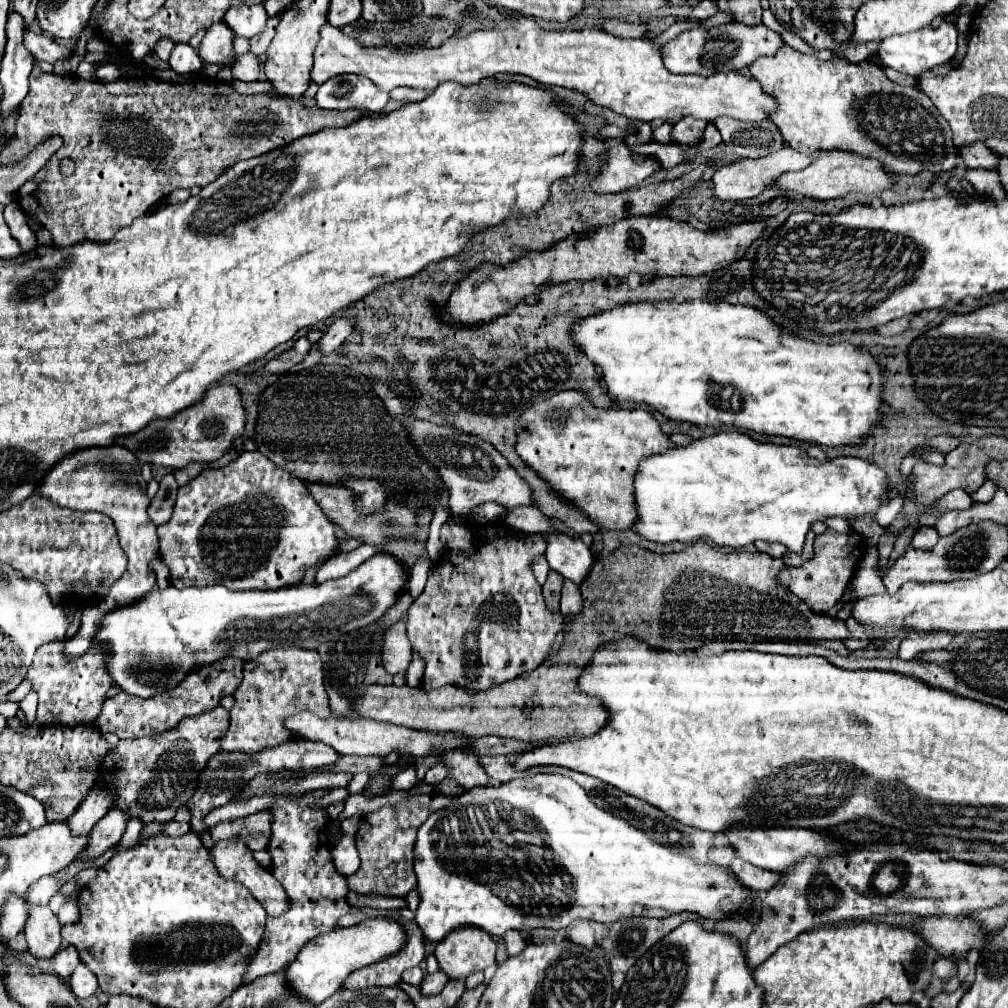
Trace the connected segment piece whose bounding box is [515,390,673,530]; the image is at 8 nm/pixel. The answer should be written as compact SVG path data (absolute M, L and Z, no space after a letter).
M579 390L533 404L515 424L517 454L567 500L583 508L601 530L627 530L637 522L633 480L641 460L667 452L673 442L647 410L595 408Z

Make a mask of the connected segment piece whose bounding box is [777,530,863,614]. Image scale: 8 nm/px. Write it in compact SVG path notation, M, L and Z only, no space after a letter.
M827 530L825 534L815 538L815 556L811 562L805 562L797 568L785 568L779 572L779 582L789 588L795 596L799 596L813 612L829 612L841 598L847 582L855 574L855 568L861 560L863 546L859 540L851 540L849 534L837 534L835 530Z

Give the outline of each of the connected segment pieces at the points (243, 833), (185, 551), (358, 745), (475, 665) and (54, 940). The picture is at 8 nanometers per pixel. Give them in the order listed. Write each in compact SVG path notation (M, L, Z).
M257 812L251 814L251 818L237 818L237 820L225 820L219 822L213 830L215 830L215 840L233 840L233 838L241 838L249 844L249 850L263 850L269 844L269 836L271 836L271 828L269 828L269 820L271 814L265 812Z
M243 450L227 466L203 470L195 480L181 486L171 520L161 524L157 534L161 558L165 558L175 588L225 584L229 590L275 590L285 584L297 584L309 568L337 554L339 540L335 528L313 496L309 496L303 480L277 468L261 452Z
M299 712L295 716L289 716L285 720L285 726L293 732L299 734L307 740L319 740L329 744L331 748L335 748L339 754L359 754L359 756L387 756L391 750L397 750L399 754L407 754L413 758L425 756L429 754L433 748L443 750L455 750L461 748L463 738L453 734L453 732L445 732L445 734L433 734L433 732L421 732L421 730L411 730L405 726L395 726L395 724L385 724L385 722L377 722L377 720L349 720L349 718L337 718L337 716L329 716L327 720L311 714L311 712Z
M533 536L529 540L495 538L491 544L479 544L475 558L451 552L443 552L439 556L439 568L429 574L423 594L411 604L405 616L407 636L413 650L425 660L421 682L425 690L445 684L463 686L473 692L489 690L535 670L547 658L547 652L561 630L561 612L549 612L541 596L541 586L531 572L531 560L543 552L545 540L541 536Z
M33 906L25 924L29 952L37 958L51 958L61 946L61 924L49 906Z

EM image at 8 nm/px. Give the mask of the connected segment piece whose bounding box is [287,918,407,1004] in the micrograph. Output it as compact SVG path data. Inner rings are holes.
M369 918L349 928L337 928L329 934L317 936L317 940L311 940L303 946L297 958L287 966L287 982L305 1000L321 1004L343 986L343 980L351 972L389 958L391 954L401 950L401 946L405 946L405 940L405 928L393 918Z

